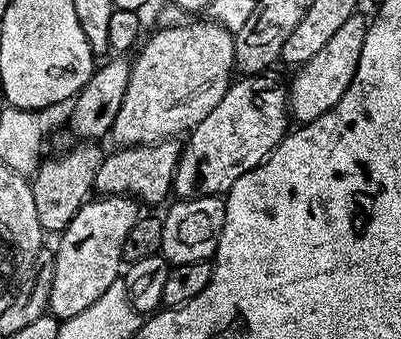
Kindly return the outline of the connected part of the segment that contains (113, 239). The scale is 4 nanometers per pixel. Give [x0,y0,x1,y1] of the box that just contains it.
[48,194,140,320]

